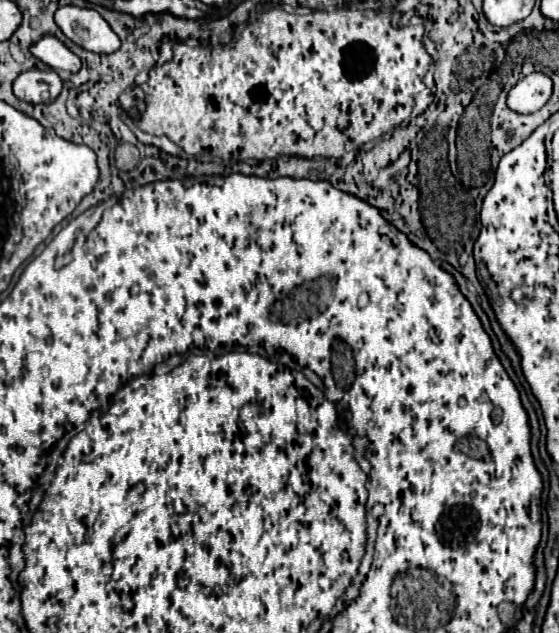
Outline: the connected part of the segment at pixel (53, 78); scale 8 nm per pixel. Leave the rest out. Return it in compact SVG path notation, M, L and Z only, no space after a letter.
M32 70L16 78L16 98L30 104L50 104L62 90L62 78L54 70Z

